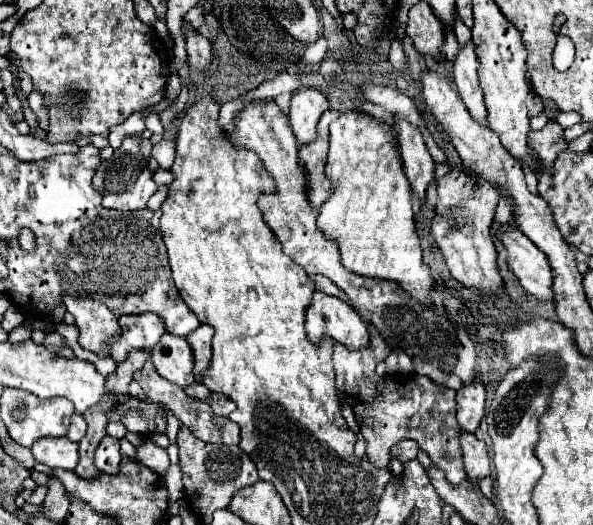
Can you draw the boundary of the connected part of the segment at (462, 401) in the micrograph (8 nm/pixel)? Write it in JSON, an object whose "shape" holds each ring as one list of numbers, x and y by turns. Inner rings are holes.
{"shape":[[479,378,457,390,457,422,461,430,475,432,485,414,485,386]]}

